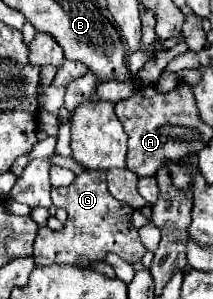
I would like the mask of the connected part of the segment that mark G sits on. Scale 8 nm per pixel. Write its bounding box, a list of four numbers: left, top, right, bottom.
[34,170,146,268]

